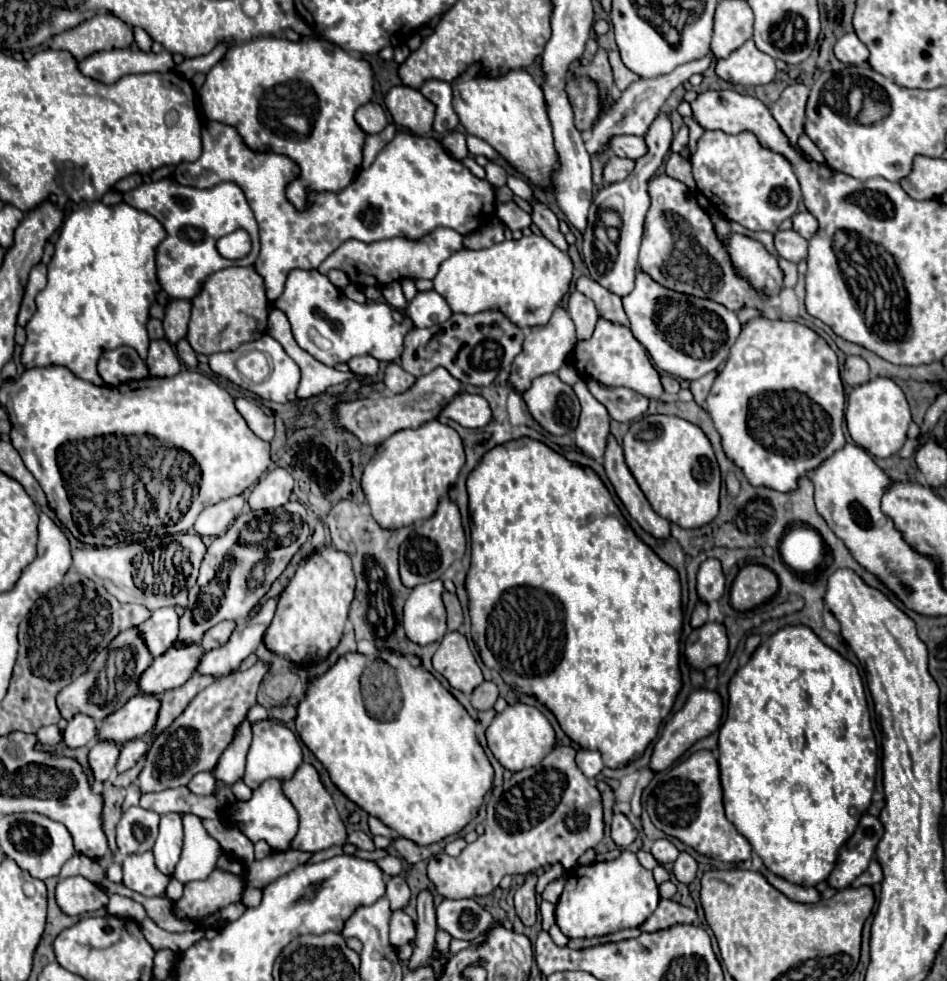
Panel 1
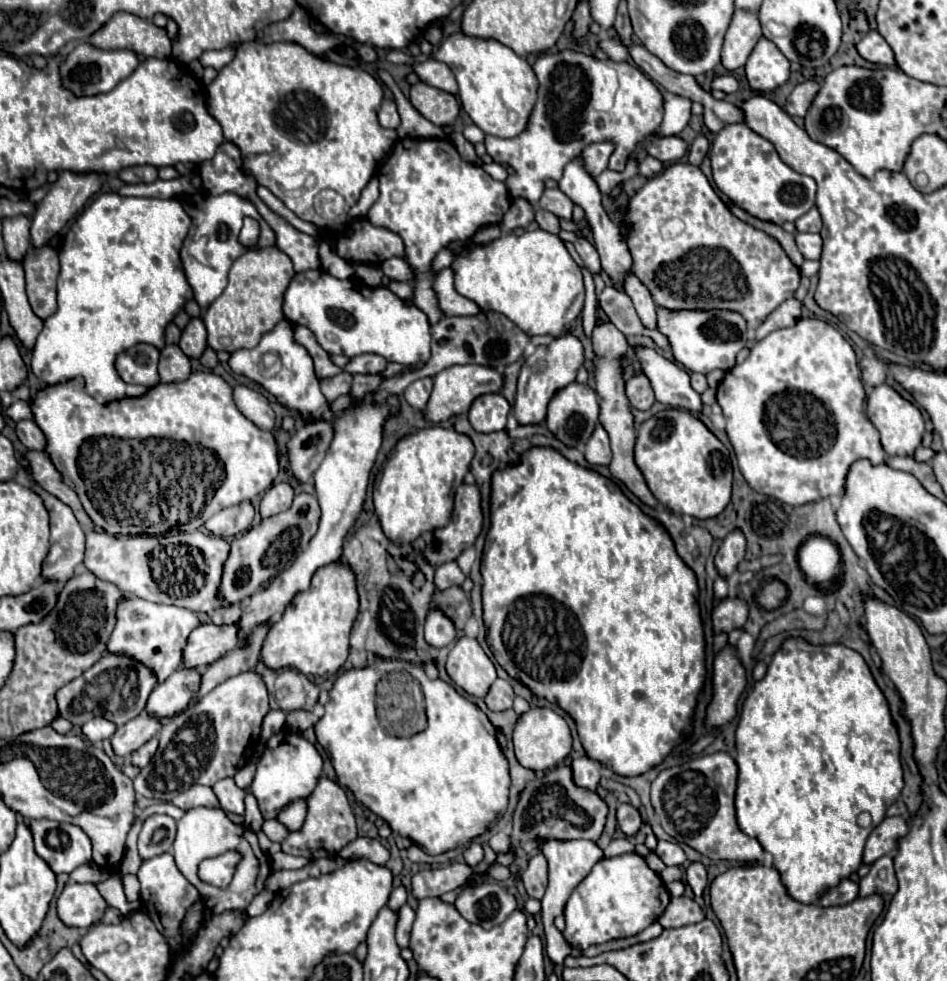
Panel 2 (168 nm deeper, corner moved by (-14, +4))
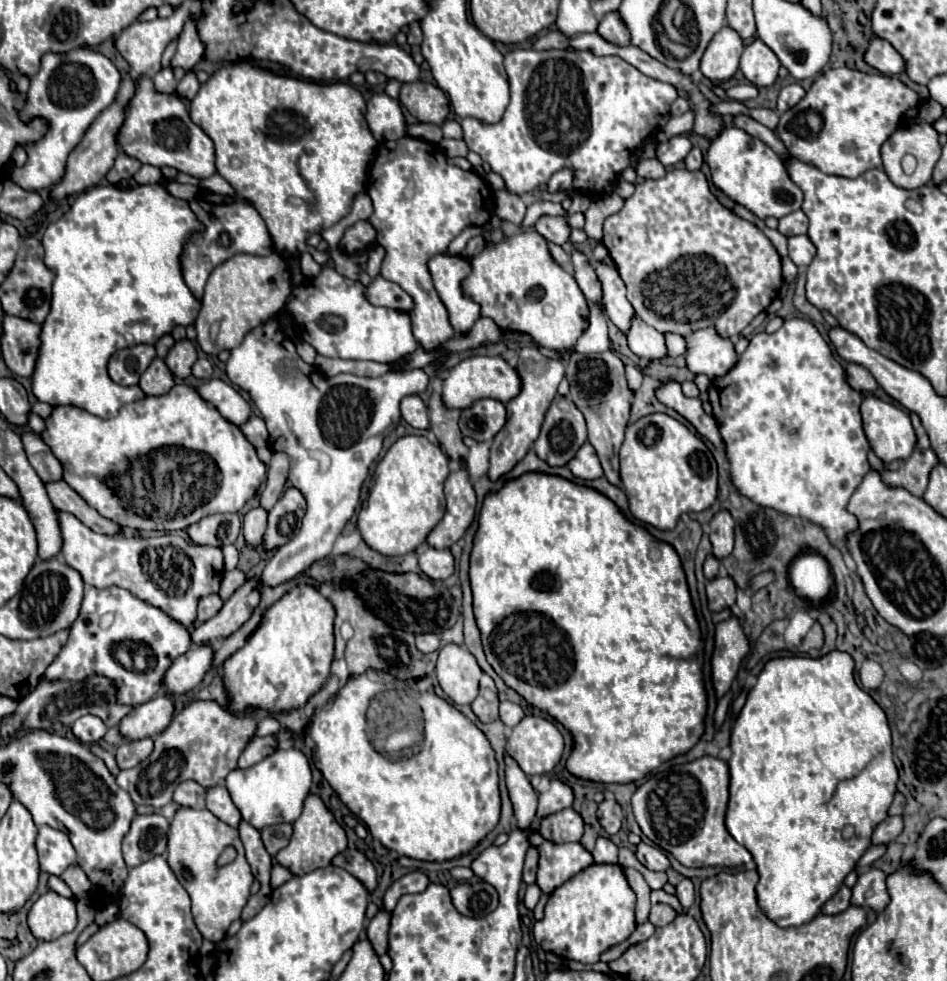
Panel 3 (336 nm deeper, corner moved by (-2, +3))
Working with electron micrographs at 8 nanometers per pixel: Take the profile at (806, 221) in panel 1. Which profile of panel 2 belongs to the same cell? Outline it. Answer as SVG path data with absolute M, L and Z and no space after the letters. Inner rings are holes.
M812 208L810 212L806 212L794 224L796 224L798 232L820 232L822 230L822 220L820 220L818 208Z

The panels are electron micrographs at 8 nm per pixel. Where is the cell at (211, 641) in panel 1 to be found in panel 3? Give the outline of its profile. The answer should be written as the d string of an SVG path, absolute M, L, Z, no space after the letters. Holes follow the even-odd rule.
M208 595L208 597L202 597L200 603L198 603L198 621L204 623L208 619L212 619L220 609L222 609L222 599L218 595Z

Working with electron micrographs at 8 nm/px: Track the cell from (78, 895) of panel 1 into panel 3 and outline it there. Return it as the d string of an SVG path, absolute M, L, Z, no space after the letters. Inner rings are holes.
M54 891L42 895L28 913L30 931L40 941L52 941L64 933L74 931L76 921L76 901Z

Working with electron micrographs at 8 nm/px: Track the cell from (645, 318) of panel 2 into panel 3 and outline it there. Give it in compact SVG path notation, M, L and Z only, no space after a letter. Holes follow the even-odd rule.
M638 315L632 317L632 325L628 331L628 347L644 359L666 357L664 335L654 327L646 325L642 319L638 319Z

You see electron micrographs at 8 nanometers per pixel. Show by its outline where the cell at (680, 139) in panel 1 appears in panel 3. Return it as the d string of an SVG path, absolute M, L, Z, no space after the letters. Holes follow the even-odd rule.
M692 147L690 153L686 155L684 163L686 163L686 169L688 169L688 171L700 169L700 165L702 165L702 153L700 153L700 149L698 149L698 147Z

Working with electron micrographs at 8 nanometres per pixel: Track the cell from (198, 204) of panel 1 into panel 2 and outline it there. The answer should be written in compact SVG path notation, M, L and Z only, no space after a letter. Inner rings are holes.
M198 192L198 194L184 194L184 196L178 196L178 200L182 202L184 210L192 216L192 224L194 224L194 234L208 234L210 236L210 242L206 246L206 258L208 258L208 264L200 264L198 260L194 260L186 250L182 250L182 264L184 264L184 270L186 270L186 278L190 282L190 286L194 288L194 300L200 304L200 308L206 308L210 302L214 302L214 298L218 298L222 294L222 290L226 288L226 276L228 276L228 270L232 266L232 262L244 254L244 246L238 242L238 234L242 230L242 222L244 218L254 218L258 224L260 224L260 248L266 248L266 246L274 246L276 244L276 236L274 236L274 230L262 220L262 216L256 212L256 208L242 200L240 196L236 194L220 194L220 196L214 196L214 194L208 194L208 192Z

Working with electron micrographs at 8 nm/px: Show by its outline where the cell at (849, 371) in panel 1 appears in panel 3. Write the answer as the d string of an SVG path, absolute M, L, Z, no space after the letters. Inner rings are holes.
M848 363L846 379L848 379L852 389L862 391L862 393L872 393L878 387L878 383L872 377L872 373L868 369L864 369L862 365L856 365L856 363Z

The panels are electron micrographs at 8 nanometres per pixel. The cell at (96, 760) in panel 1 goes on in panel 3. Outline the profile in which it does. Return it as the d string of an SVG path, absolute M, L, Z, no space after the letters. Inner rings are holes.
M158 695L144 705L134 707L120 721L120 735L126 741L152 737L170 725L174 703L166 695Z

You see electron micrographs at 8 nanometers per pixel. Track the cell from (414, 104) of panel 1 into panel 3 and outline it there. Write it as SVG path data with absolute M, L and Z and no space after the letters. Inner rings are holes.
M426 81L404 83L400 89L400 103L422 123L442 125L450 113L444 91Z

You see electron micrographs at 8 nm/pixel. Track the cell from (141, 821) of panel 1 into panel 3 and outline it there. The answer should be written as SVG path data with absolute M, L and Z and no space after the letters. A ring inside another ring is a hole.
M158 813L136 815L132 819L130 831L122 841L122 853L128 867L136 867L146 859L162 855L166 851L168 819Z

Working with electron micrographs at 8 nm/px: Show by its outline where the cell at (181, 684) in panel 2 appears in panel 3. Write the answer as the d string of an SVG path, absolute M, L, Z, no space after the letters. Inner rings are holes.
M190 647L186 655L180 655L162 677L162 689L170 695L184 695L192 691L210 669L212 649L210 647Z

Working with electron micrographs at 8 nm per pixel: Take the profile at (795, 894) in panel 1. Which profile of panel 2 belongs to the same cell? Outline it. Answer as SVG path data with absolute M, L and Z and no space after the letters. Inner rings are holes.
M842 880L836 888L828 890L820 898L820 904L822 906L844 906L844 904L850 904L852 900L856 900L856 896L858 896L858 884L852 880Z

